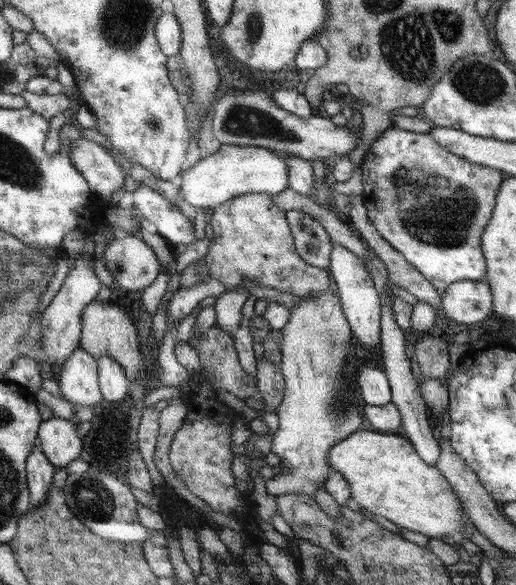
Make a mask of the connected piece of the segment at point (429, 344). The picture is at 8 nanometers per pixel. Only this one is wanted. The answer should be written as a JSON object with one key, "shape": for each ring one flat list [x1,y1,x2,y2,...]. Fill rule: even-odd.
{"shape":[[421,336,414,346,416,362,423,376,445,378,450,368,449,343,440,337]]}

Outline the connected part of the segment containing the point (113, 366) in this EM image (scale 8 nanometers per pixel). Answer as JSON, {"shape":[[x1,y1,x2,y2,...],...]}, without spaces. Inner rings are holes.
{"shape":[[110,356,97,360,97,379,103,398,110,402,122,400,130,386,124,367]]}

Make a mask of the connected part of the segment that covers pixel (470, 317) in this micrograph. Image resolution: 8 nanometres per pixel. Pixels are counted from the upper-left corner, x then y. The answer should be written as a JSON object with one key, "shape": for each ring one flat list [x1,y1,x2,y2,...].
{"shape":[[462,280,450,284,440,301,445,315,459,325,481,322,492,314,492,289,487,281]]}

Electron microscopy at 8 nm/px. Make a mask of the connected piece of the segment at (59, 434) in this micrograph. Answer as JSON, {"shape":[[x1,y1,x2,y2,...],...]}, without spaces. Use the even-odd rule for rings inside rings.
{"shape":[[51,416,44,420,39,432,39,448,54,465,55,470,68,468,80,456,82,440,76,425,64,417]]}

